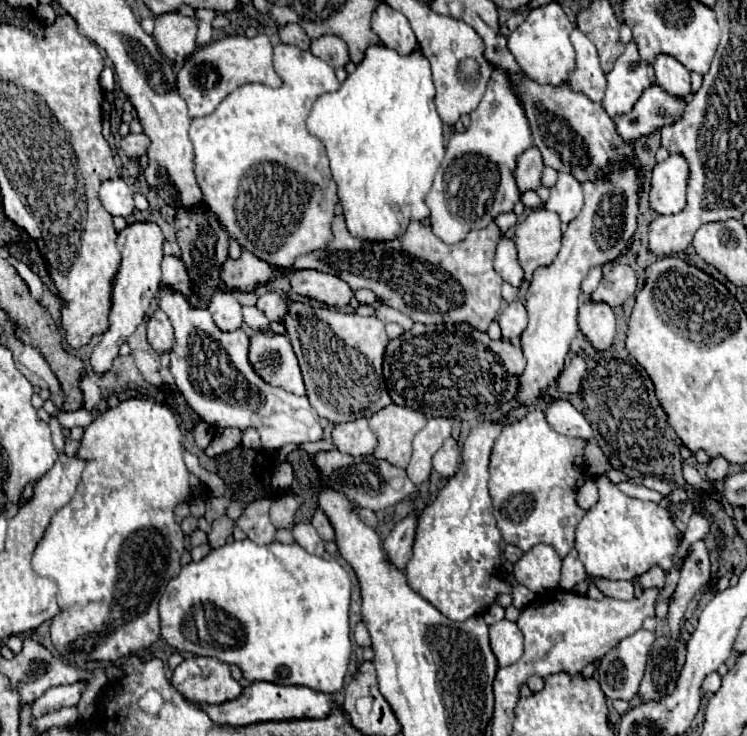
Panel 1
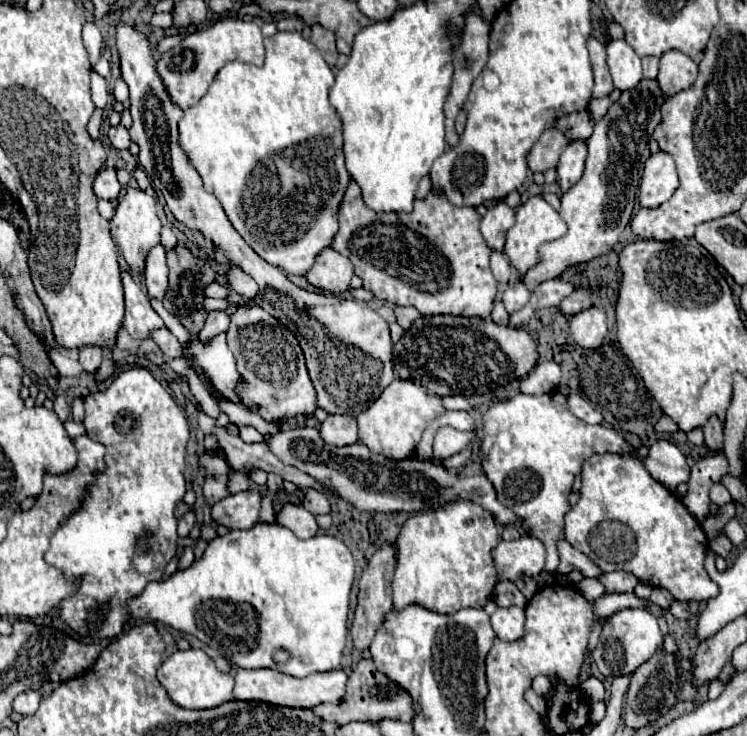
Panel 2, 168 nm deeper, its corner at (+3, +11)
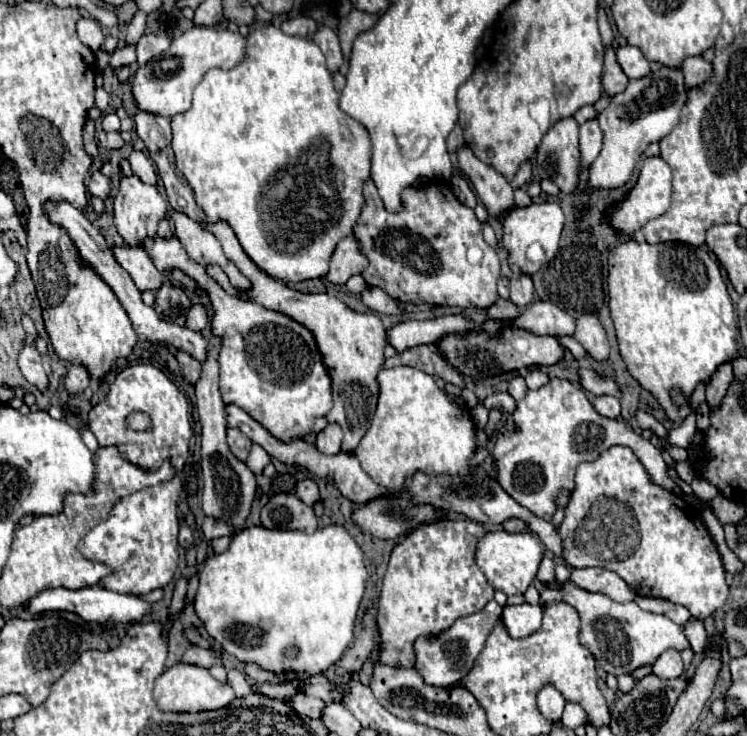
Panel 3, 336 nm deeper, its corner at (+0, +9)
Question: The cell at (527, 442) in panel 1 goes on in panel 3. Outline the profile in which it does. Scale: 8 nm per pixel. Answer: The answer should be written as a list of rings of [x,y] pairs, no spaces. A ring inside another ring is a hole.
[[[551,379],[537,391],[527,391],[527,395],[517,401],[515,411],[509,413],[503,427],[497,431],[493,449],[497,481],[519,505],[527,507],[537,517],[551,521],[557,511],[561,489],[575,487],[575,467],[583,461],[595,459],[601,451],[613,445],[629,447],[647,467],[647,473],[655,483],[681,495],[681,487],[669,477],[661,451],[641,435],[633,433],[623,421],[603,419],[591,407],[585,391],[565,379]]]

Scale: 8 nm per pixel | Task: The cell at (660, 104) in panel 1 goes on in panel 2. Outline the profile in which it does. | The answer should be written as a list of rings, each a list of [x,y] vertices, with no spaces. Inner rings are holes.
[[[604,97],[604,99],[592,99],[588,103],[588,113],[590,113],[592,121],[600,121],[606,115],[608,107],[610,107],[610,99],[608,97]]]

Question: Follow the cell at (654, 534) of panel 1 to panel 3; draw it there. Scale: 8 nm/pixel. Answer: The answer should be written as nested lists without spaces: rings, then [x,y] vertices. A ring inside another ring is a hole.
[[[611,447],[595,461],[585,461],[577,467],[575,489],[565,507],[565,519],[561,521],[559,531],[563,539],[563,559],[571,567],[601,567],[615,571],[637,595],[669,599],[687,607],[693,617],[709,617],[729,595],[717,545],[713,543],[701,513],[689,503],[683,503],[683,497],[677,493],[657,487],[629,447]]]

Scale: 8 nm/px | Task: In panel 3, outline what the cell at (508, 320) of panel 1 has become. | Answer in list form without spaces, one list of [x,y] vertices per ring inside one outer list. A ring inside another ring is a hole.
[[[519,275],[519,277],[511,279],[511,301],[519,309],[525,309],[527,305],[531,305],[533,293],[535,293],[535,287],[533,287],[533,281],[529,275]]]

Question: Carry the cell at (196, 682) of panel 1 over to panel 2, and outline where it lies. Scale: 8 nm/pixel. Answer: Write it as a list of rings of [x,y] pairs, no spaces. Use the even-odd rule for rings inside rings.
[[[200,649],[176,651],[158,669],[158,681],[164,685],[172,703],[184,709],[212,709],[232,699],[234,677],[224,675],[214,667],[214,661]]]

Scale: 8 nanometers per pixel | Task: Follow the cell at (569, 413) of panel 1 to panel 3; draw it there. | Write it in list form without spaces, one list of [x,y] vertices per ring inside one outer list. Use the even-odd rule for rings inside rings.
[[[601,395],[601,397],[595,397],[593,399],[593,407],[599,415],[603,417],[609,417],[609,419],[615,419],[619,417],[619,399],[613,397],[613,395]]]

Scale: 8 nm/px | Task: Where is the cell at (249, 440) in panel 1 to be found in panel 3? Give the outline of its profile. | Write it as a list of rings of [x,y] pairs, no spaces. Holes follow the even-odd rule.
[[[253,445],[251,451],[249,451],[249,459],[247,459],[247,465],[249,469],[253,471],[255,476],[261,475],[263,469],[271,463],[271,457],[268,455],[267,451],[259,445]]]

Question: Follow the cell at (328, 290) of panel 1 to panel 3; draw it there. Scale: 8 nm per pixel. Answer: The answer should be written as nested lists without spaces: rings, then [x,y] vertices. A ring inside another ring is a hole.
[[[349,235],[339,241],[339,245],[335,247],[335,251],[331,255],[327,279],[335,285],[345,285],[349,277],[363,273],[365,267],[367,267],[367,259],[363,259],[363,255],[359,255],[355,237]]]

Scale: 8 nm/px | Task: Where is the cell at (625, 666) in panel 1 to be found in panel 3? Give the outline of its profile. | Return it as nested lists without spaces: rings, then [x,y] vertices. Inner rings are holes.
[[[571,581],[563,583],[559,591],[545,589],[541,593],[541,601],[553,603],[553,601],[565,601],[571,603],[579,615],[581,615],[581,643],[593,653],[593,657],[601,663],[601,667],[607,673],[613,675],[625,675],[635,671],[641,665],[655,663],[657,657],[667,649],[685,649],[689,647],[681,625],[669,621],[665,615],[643,611],[637,603],[617,603],[605,595],[595,595],[589,591],[579,589]]]

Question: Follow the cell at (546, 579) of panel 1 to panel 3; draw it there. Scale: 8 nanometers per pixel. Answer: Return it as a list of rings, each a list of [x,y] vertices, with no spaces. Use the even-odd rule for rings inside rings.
[[[493,531],[487,533],[477,547],[477,563],[481,571],[485,573],[487,581],[503,591],[505,595],[525,593],[527,587],[533,583],[539,563],[543,559],[543,545],[539,539],[535,539],[531,533],[505,533],[505,531]]]

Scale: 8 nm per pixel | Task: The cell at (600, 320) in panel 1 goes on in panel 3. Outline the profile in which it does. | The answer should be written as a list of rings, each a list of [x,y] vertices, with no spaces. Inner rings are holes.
[[[585,313],[577,319],[577,329],[573,337],[583,345],[583,349],[597,361],[605,361],[609,355],[609,345],[605,329],[593,313]]]

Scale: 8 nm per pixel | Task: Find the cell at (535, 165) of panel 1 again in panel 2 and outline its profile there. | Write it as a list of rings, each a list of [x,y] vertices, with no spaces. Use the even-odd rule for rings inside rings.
[[[556,127],[546,129],[542,133],[542,139],[530,151],[528,167],[532,171],[540,171],[540,173],[546,173],[548,169],[554,169],[558,165],[560,153],[566,149],[566,143],[568,141],[566,141],[564,133],[560,133]]]

